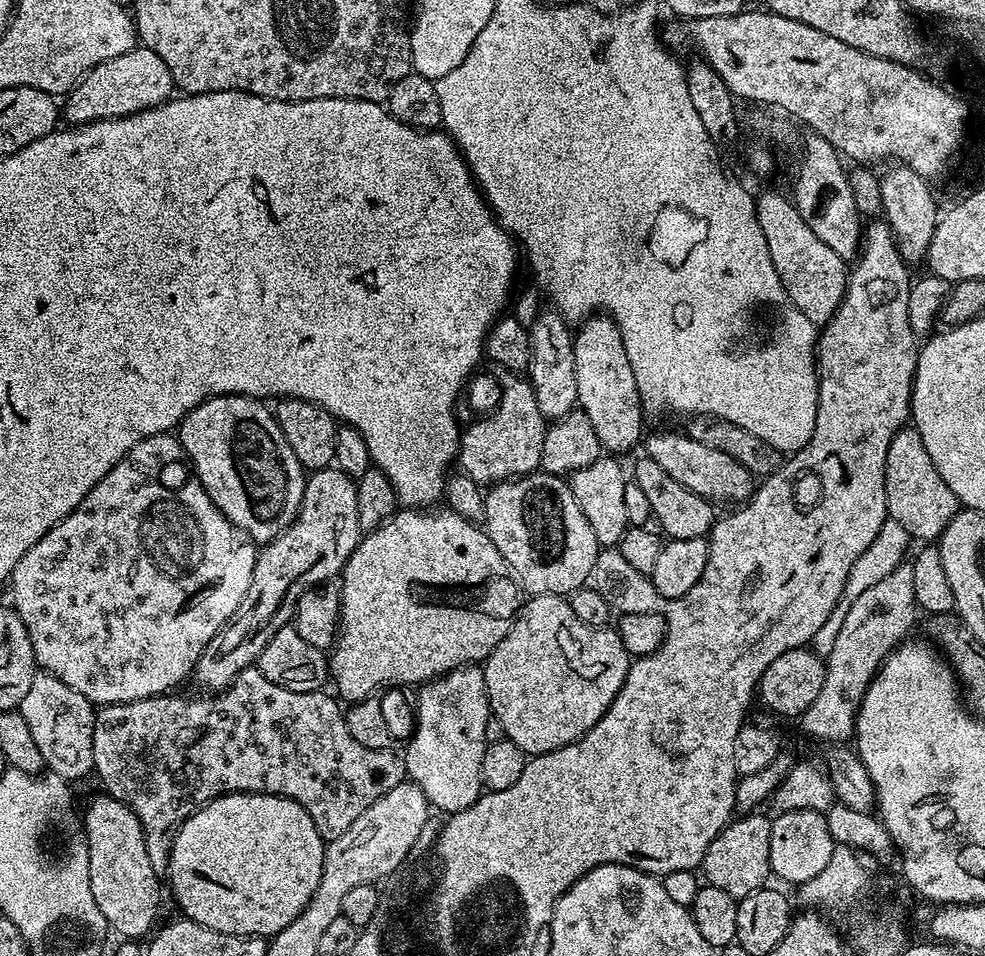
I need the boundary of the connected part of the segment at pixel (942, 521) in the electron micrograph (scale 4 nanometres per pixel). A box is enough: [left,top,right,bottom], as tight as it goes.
[886,426,961,542]

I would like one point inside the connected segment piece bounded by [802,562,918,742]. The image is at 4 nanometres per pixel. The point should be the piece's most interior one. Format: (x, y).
(875, 624)

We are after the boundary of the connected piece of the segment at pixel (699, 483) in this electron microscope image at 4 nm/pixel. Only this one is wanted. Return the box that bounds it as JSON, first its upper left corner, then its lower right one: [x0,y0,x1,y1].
[646,431,758,506]

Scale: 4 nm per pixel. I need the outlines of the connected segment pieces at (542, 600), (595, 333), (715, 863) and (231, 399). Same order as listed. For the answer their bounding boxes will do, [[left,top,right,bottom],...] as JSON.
[[483,596,630,757],[572,314,646,453],[702,814,772,898],[178,396,306,546]]

